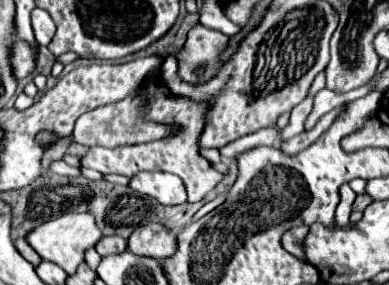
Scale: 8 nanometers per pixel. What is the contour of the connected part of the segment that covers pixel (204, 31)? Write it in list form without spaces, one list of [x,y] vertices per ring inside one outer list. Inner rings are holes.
[[[195,24],[189,34],[185,46],[175,54],[179,60],[179,76],[185,82],[205,82],[213,76],[217,66],[221,64],[219,52],[223,50],[227,36],[211,30],[203,24]],[[203,70],[203,74],[197,74]]]

